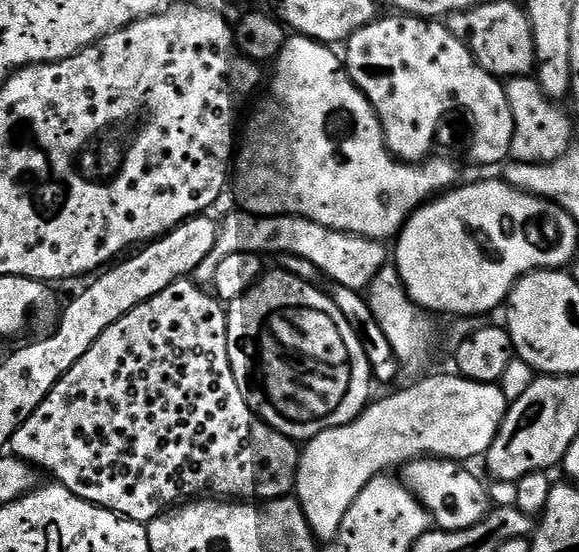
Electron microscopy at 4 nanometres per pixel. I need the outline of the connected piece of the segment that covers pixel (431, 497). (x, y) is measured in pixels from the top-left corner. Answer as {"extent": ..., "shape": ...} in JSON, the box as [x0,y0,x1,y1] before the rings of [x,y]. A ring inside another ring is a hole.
{"extent":[402,457,492,531],"shape":[[[422,457],[412,459],[402,468],[402,483],[416,495],[419,504],[431,514],[434,526],[440,531],[469,529],[492,510],[488,484],[483,484],[473,472],[463,467],[466,466],[454,459]]]}

